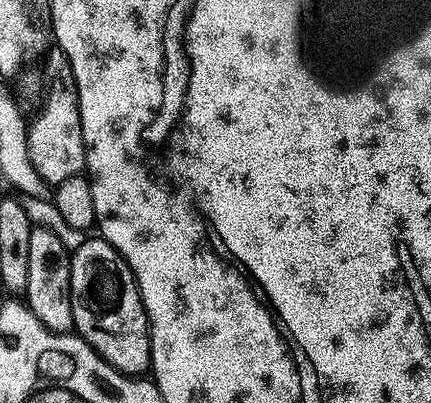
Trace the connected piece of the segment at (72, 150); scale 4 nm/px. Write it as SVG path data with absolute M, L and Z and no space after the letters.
M66 58L52 60L48 68L52 71L52 81L47 81L46 94L48 98L44 102L44 110L37 116L36 121L28 124L28 153L34 162L35 169L38 170L44 183L55 186L66 182L66 178L79 176L85 171L84 163L84 139L82 138L82 118L80 117L80 107L78 106L78 90L74 82L74 74L70 62Z

